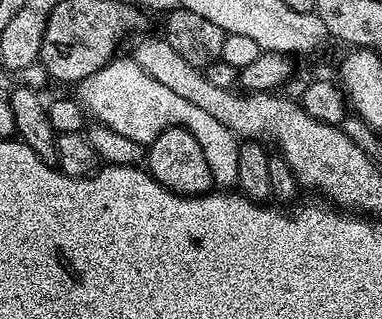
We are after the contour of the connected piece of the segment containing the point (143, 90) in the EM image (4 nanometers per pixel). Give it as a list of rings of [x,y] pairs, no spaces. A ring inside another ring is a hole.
[[[132,59],[110,61],[104,67],[100,67],[100,71],[88,75],[88,79],[77,82],[76,89],[77,100],[93,120],[95,117],[94,121],[99,126],[110,128],[141,147],[149,147],[166,129],[186,129],[196,139],[196,143],[202,145],[204,159],[208,159],[214,185],[237,186],[239,136],[224,123],[220,123],[215,116],[208,115],[195,104],[177,96],[170,88],[164,87]]]

